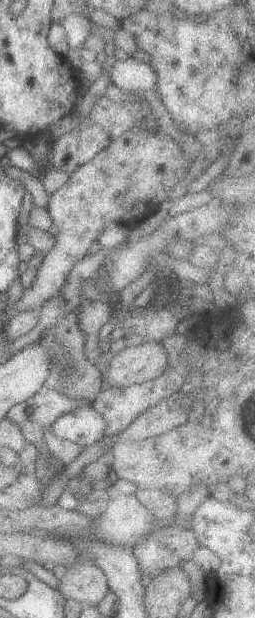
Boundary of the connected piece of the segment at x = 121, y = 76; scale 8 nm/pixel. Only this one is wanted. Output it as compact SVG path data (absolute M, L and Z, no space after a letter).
M129 55L125 61L117 61L110 71L112 83L125 92L127 96L153 90L156 84L154 71L148 61L141 61Z

